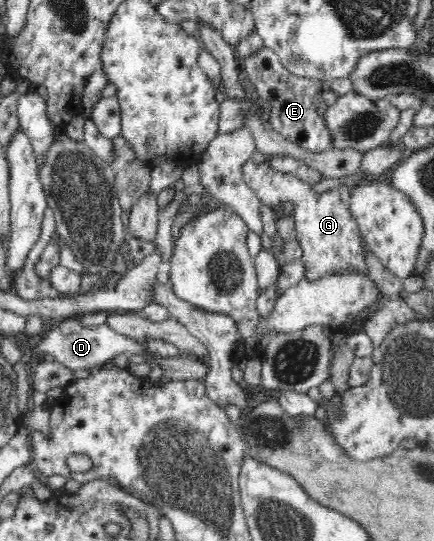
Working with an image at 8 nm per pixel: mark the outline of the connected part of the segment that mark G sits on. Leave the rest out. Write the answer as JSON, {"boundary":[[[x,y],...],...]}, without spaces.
{"boundary":[[[251,159],[242,164],[243,181],[247,183],[261,202],[273,207],[281,202],[293,202],[296,238],[303,254],[301,261],[305,265],[305,278],[317,279],[329,271],[337,271],[353,265],[364,269],[365,255],[357,221],[350,211],[350,192],[347,186],[340,186],[325,193],[315,193],[311,186],[293,174],[274,170],[269,163],[255,164]]]}

